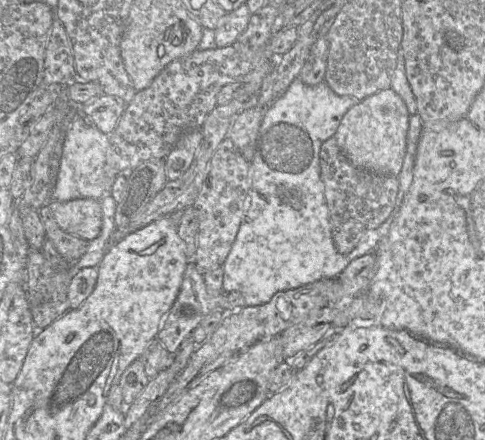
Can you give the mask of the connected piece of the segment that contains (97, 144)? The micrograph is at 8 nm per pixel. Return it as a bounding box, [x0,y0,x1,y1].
[52,116,118,202]

